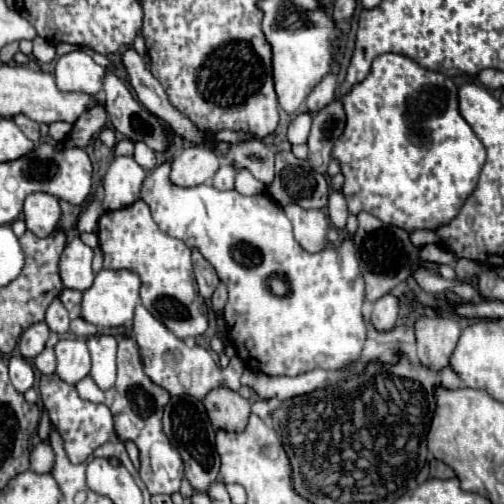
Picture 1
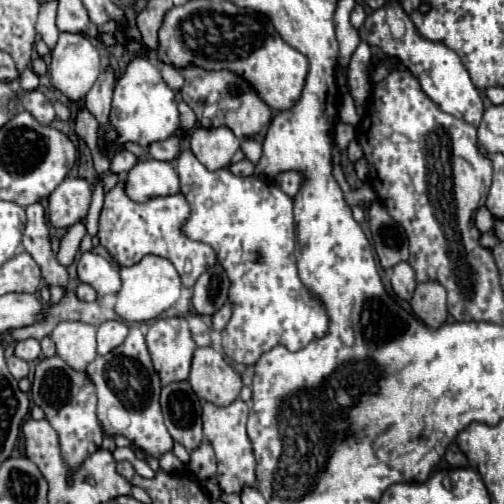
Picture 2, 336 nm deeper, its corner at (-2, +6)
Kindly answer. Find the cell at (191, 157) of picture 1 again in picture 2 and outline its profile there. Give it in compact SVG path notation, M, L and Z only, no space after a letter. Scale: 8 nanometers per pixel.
M197 127L191 133L189 145L195 157L199 159L199 163L215 171L215 169L229 167L231 157L239 149L241 141L227 127L215 127L215 129Z

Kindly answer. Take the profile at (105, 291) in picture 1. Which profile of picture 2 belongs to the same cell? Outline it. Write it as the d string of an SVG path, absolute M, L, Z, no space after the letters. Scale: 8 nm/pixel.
M147 255L139 263L131 267L121 269L121 289L117 293L117 303L115 303L115 313L123 321L151 321L163 315L181 295L181 279L175 271L175 267L157 255Z

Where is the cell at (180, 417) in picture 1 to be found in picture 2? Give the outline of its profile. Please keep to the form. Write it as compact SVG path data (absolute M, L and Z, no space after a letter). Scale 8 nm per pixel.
M187 381L169 383L161 391L161 409L165 427L171 437L187 451L193 451L203 441L203 403Z

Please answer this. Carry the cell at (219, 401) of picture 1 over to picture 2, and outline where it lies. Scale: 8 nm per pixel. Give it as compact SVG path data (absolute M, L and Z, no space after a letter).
M199 347L193 355L189 383L197 397L217 407L227 407L239 397L243 387L241 375L225 363L213 347Z

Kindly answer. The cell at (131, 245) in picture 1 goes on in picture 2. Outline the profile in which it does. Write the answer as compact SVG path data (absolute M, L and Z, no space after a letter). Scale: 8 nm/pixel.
M119 183L117 187L113 187L111 191L105 193L105 205L103 205L103 211L99 217L99 233L97 235L101 239L101 245L105 249L109 249L109 253L119 261L119 265L135 265L141 261L141 257L145 257L145 253L169 259L173 263L173 267L177 269L179 277L183 279L183 287L191 289L195 285L195 281L199 279L199 275L203 275L207 269L211 269L211 265L217 263L217 257L209 245L191 241L181 233L181 223L187 217L189 217L189 205L181 193L169 195L169 197L155 197L155 199L149 199L145 203L135 203L125 195L123 183Z

